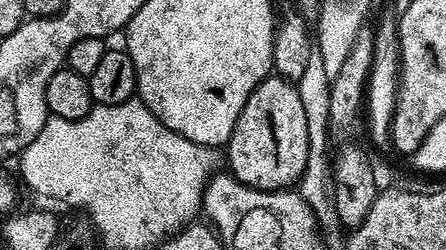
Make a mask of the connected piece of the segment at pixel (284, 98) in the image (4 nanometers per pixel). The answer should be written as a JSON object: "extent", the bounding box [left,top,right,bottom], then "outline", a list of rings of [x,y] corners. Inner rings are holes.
{"extent":[227,75,307,190],"outline":[[[270,75],[251,91],[251,99],[247,99],[235,123],[227,152],[228,172],[252,189],[288,190],[300,182],[307,167],[307,115],[294,82]]]}

